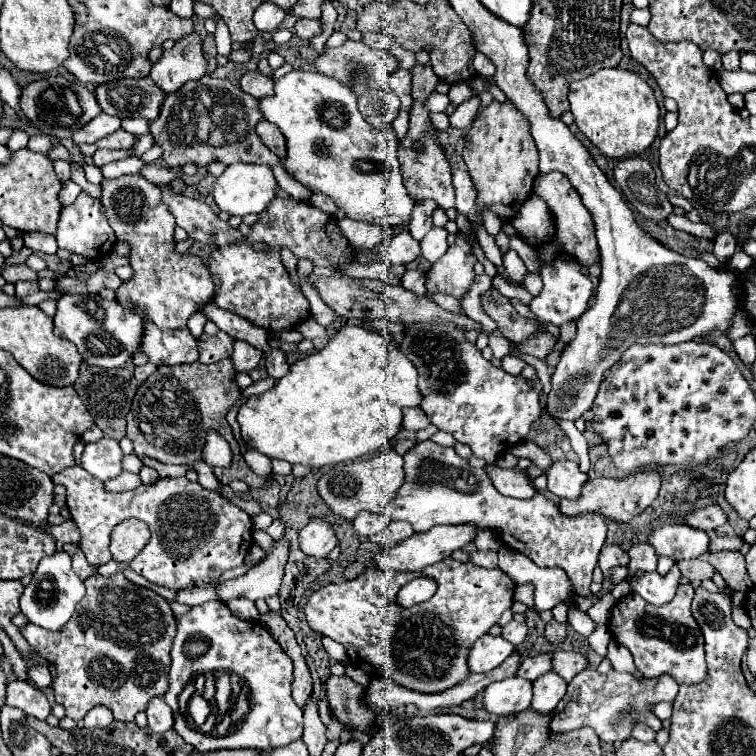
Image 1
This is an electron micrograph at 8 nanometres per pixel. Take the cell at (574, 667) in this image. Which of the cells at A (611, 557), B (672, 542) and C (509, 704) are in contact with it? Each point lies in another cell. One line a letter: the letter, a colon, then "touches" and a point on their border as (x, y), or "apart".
A: apart
B: apart
C: apart

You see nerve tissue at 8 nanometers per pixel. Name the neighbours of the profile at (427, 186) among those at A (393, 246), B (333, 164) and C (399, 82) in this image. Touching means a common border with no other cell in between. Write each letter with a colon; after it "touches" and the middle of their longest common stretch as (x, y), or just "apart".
A: apart
B: touches (401, 175)
C: touches (411, 90)

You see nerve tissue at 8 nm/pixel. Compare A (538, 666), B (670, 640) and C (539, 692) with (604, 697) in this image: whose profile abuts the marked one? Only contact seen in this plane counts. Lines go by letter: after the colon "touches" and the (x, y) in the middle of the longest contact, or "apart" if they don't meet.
A: apart
B: touches (660, 675)
C: touches (561, 699)

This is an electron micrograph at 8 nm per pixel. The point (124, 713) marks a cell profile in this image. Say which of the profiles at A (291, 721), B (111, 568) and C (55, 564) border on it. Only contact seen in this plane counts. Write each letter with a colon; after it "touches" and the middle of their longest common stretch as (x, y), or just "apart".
A: touches (170, 657)
B: touches (108, 577)
C: touches (70, 616)

